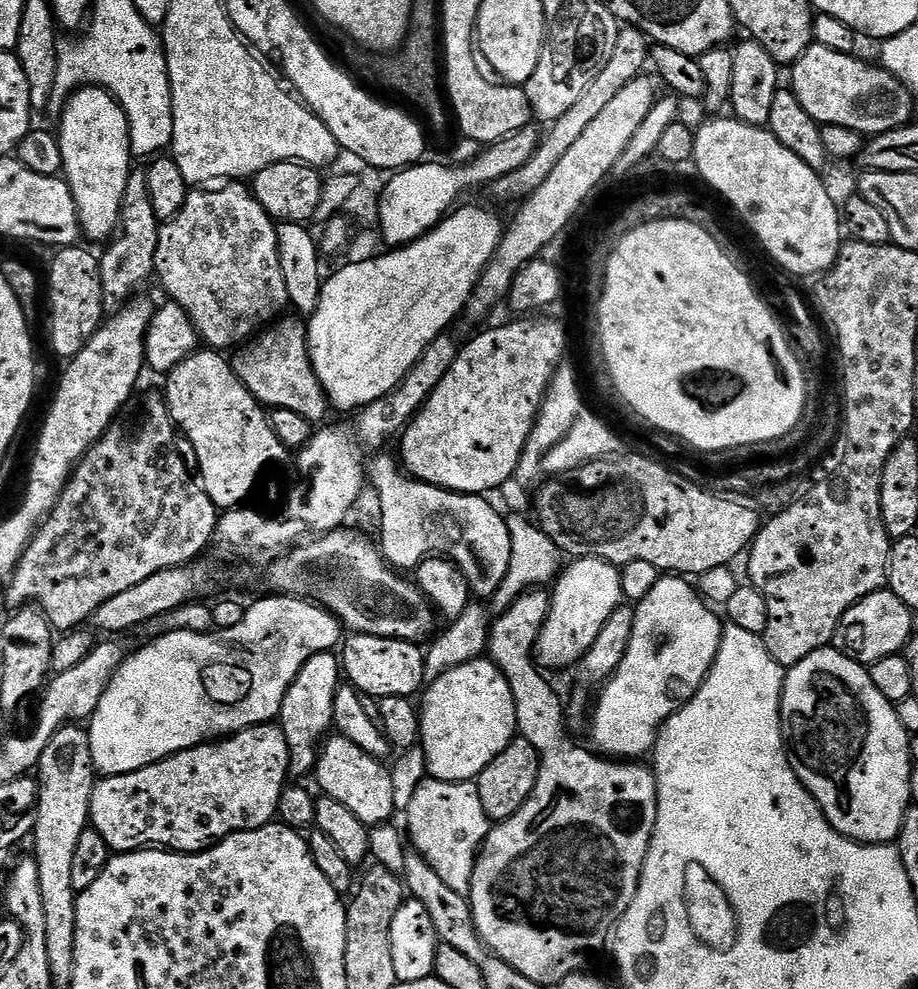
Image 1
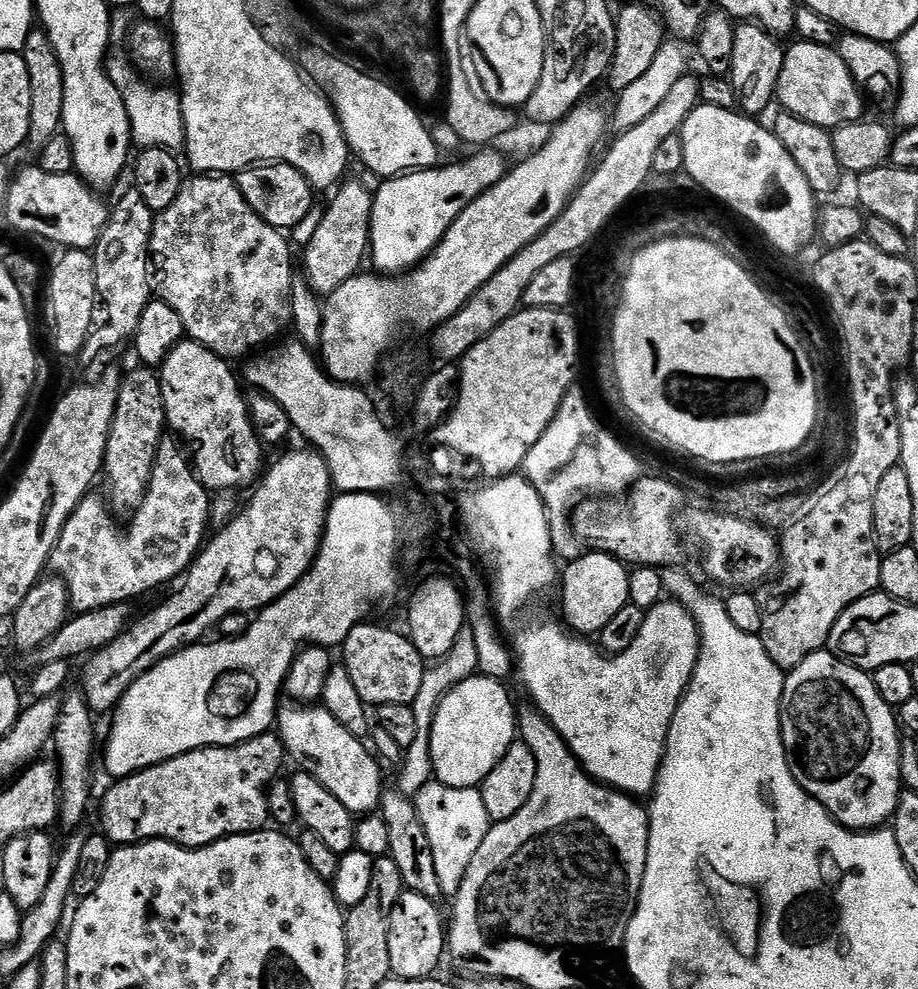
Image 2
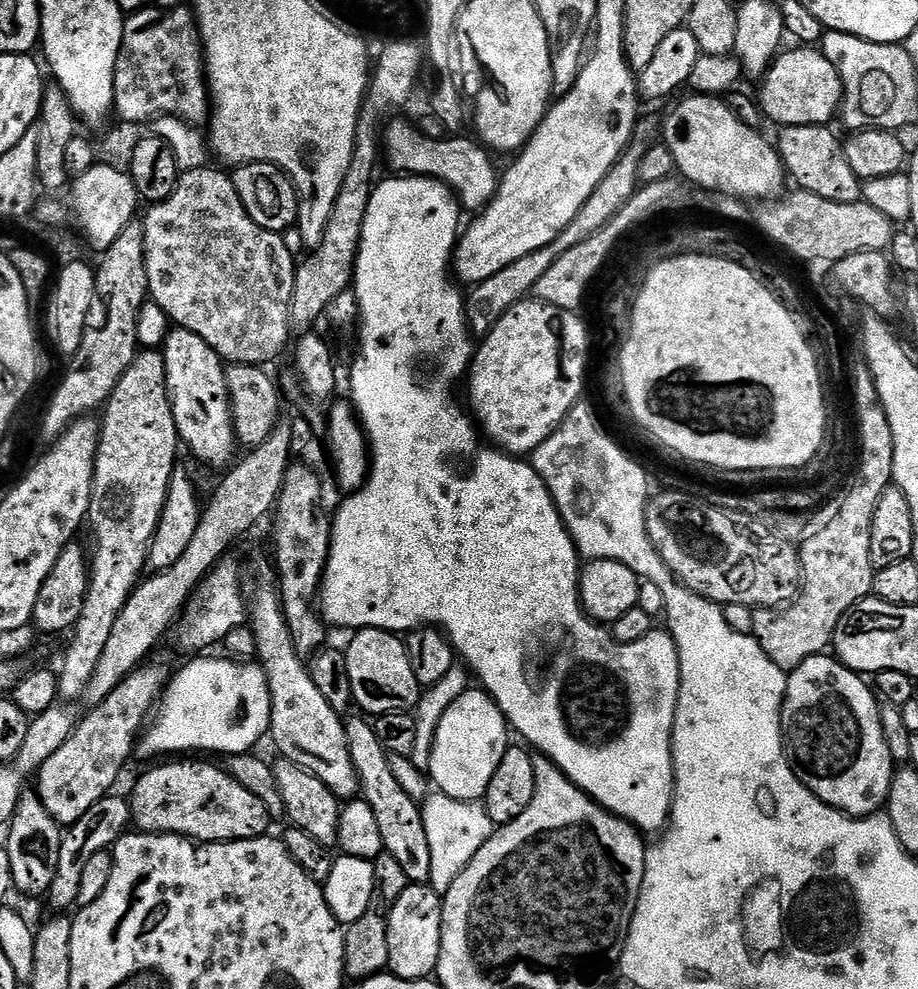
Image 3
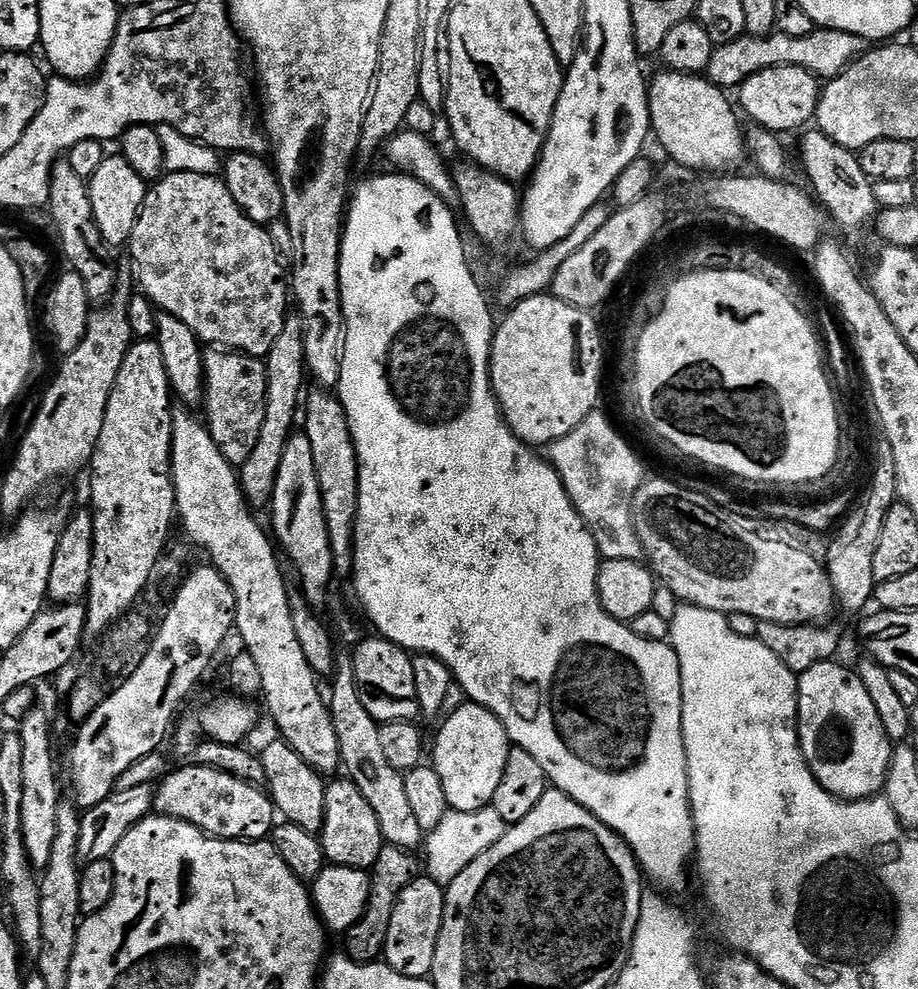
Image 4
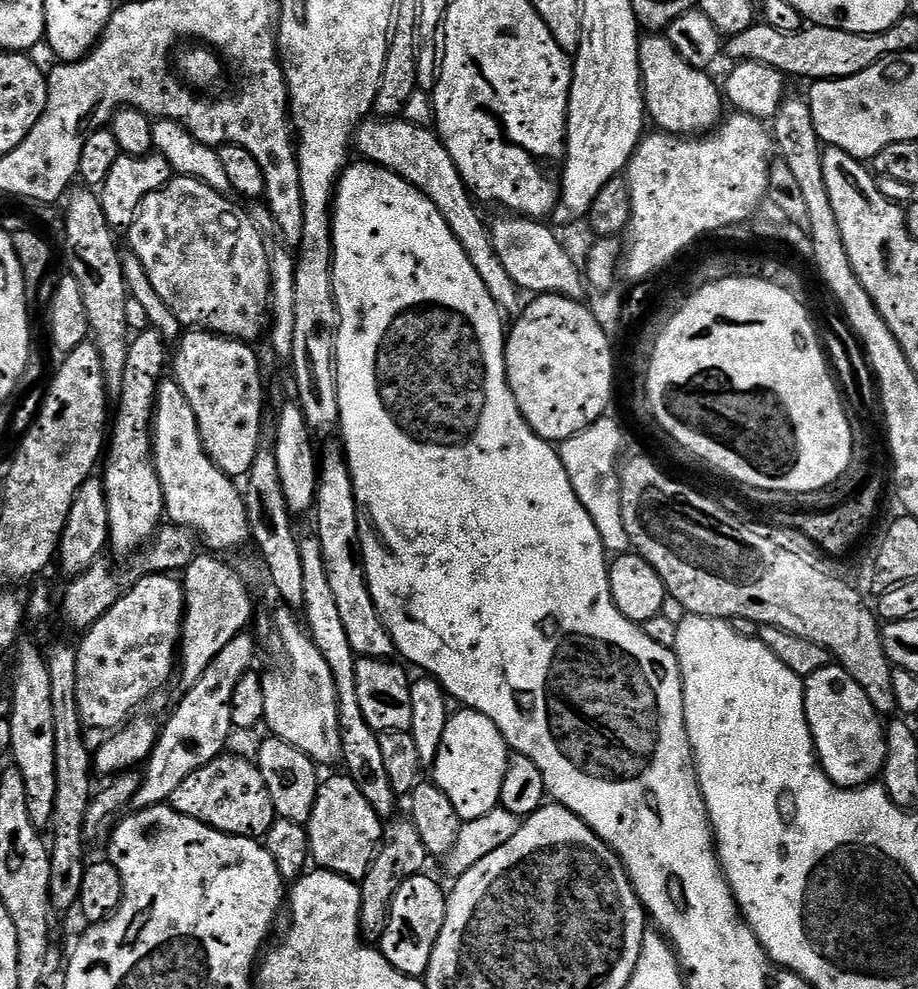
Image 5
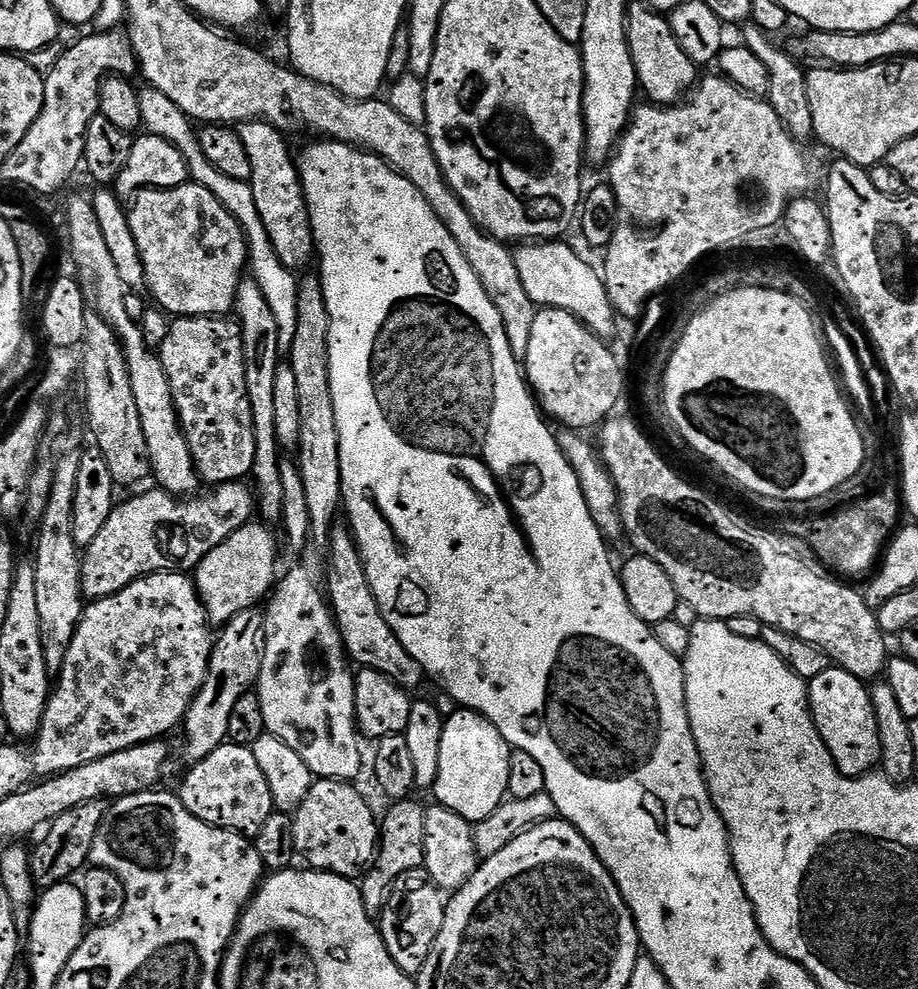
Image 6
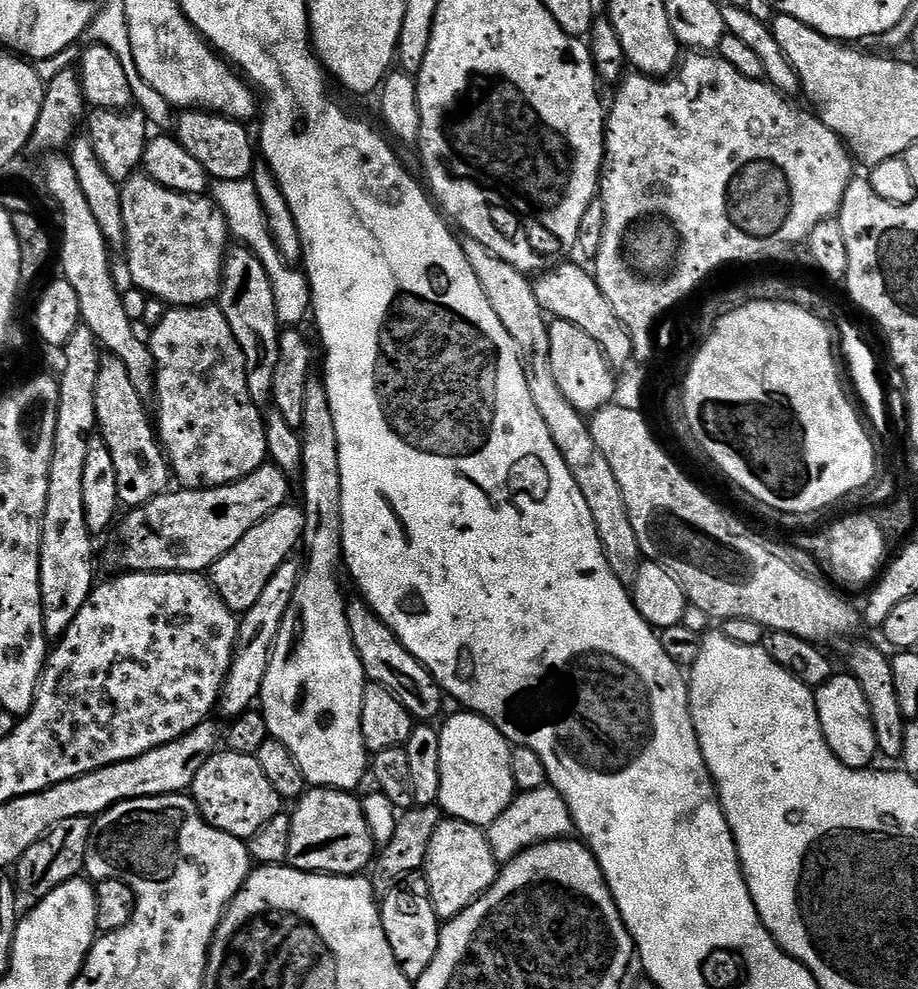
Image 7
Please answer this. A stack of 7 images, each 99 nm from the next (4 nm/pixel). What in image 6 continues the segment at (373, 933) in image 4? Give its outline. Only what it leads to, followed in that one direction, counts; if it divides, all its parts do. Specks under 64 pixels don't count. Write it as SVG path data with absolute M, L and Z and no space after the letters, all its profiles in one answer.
M416 798L398 800L391 805L385 816L379 821L380 839L376 859L372 861L367 872L359 881L358 887L362 894L362 902L369 916L376 918L388 904L388 896L393 886L406 874L415 868L424 867L424 851L426 850L426 808L420 805Z

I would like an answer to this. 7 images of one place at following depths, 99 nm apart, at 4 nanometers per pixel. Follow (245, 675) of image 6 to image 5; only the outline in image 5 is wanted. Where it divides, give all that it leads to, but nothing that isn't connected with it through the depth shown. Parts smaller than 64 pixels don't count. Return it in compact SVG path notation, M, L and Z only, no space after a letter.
M241 634L222 649L222 654L206 666L206 674L194 682L194 686L183 693L180 705L172 712L172 717L159 729L152 755L143 769L143 780L131 802L133 809L153 808L156 804L168 804L174 790L210 762L214 762L225 751L228 735L234 732L230 718L230 698L234 698L234 686L238 686L242 674L253 667L252 659L256 656L256 644Z

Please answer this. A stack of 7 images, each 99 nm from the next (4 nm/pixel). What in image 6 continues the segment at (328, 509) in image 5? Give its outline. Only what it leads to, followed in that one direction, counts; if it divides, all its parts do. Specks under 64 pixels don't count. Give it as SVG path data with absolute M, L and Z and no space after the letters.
M337 522L332 526L326 553L326 595L336 617L336 628L344 643L344 651L357 665L378 670L378 674L386 674L403 688L405 692L415 693L415 688L423 680L426 673L415 658L398 642L394 630L390 630L390 622L382 618L382 610L378 610L378 602L374 598L374 590L370 590L370 582L366 578L366 566L356 545L356 539L347 523Z

